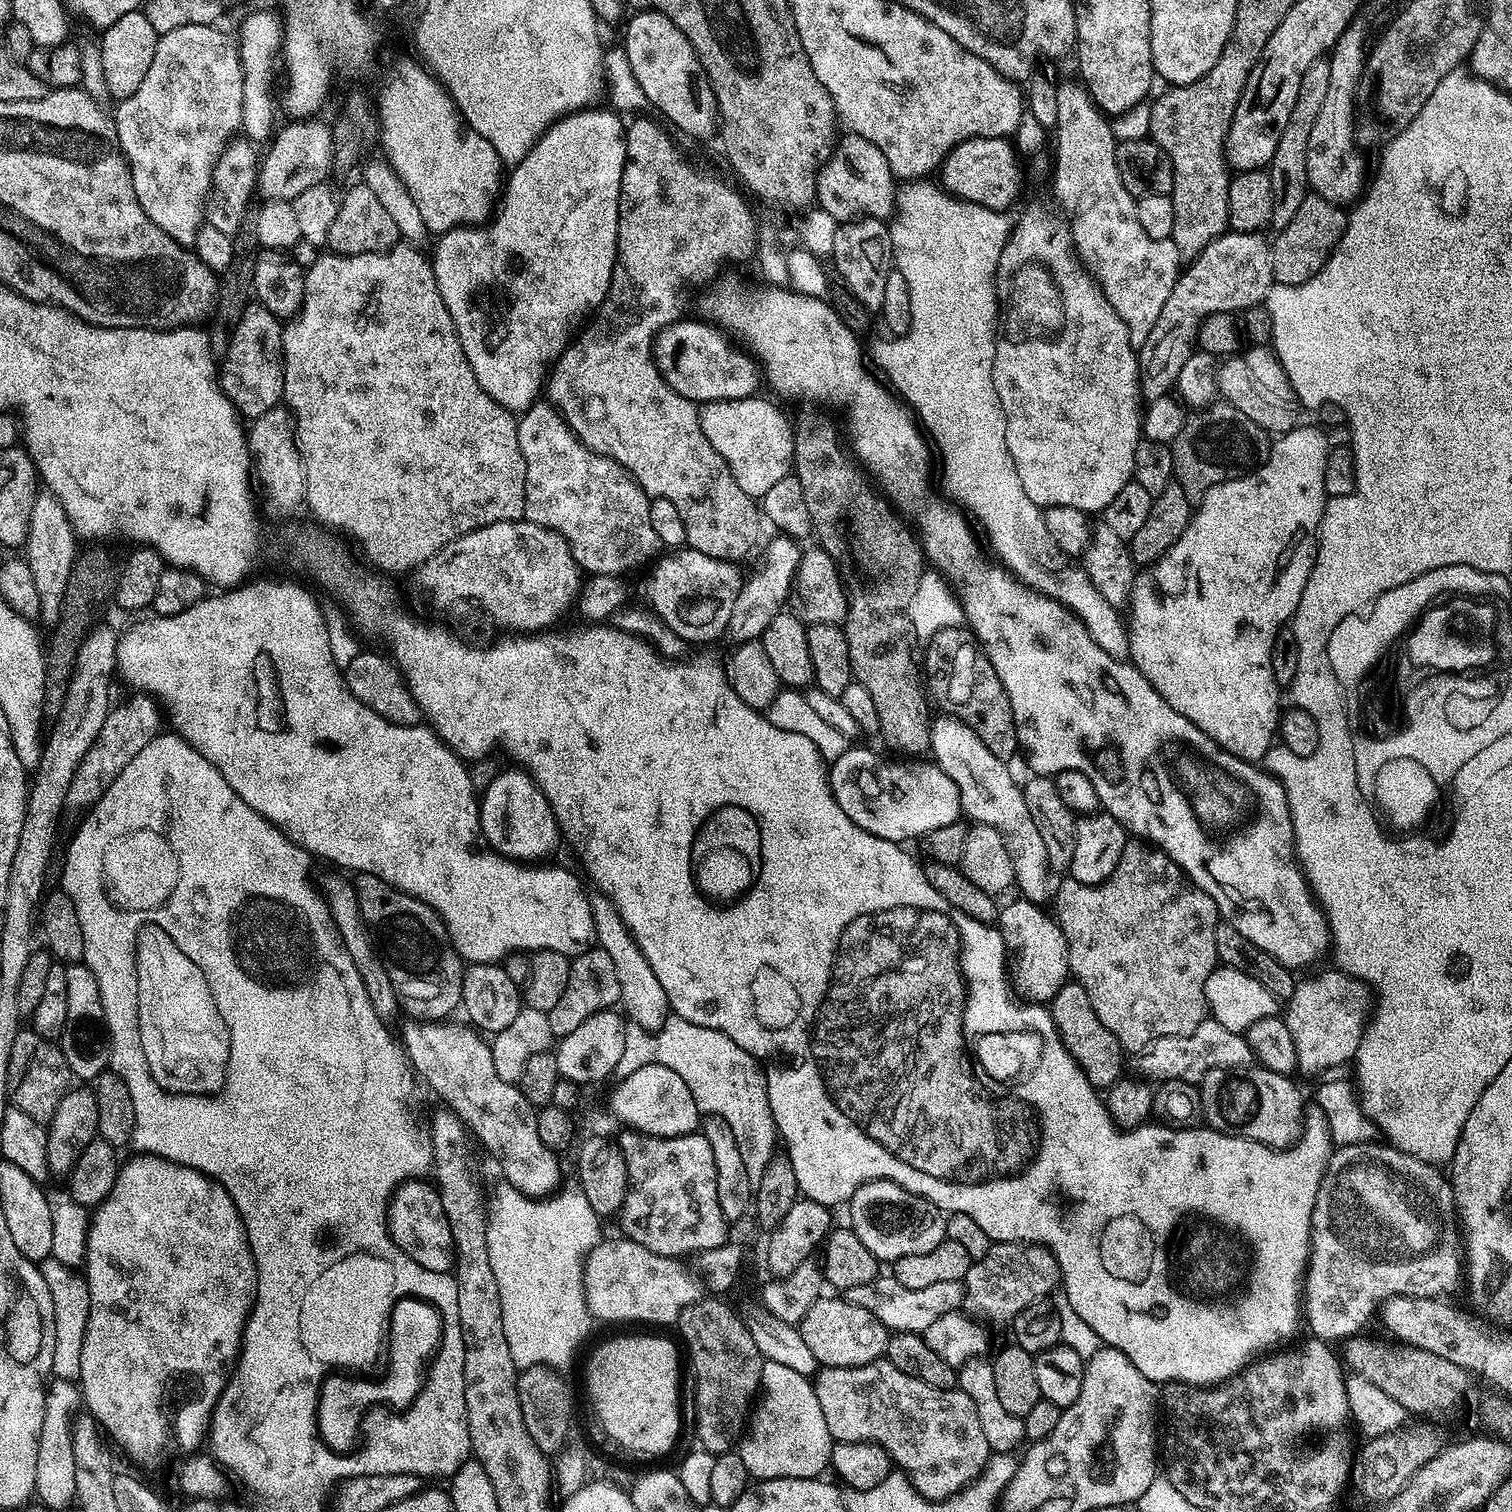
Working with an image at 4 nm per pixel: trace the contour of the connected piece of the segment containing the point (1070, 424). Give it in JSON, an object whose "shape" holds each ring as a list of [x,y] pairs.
{"shape":[[[1032,204],[1020,217],[1015,217],[1012,233],[1008,236],[1006,246],[1002,250],[1002,258],[998,258],[996,271],[996,302],[998,319],[996,322],[996,345],[994,346],[994,390],[998,390],[998,398],[1002,402],[1002,410],[1006,414],[1006,446],[1016,463],[1018,478],[1022,478],[1022,490],[1026,490],[1026,498],[1043,510],[1054,506],[1074,506],[1089,514],[1100,514],[1118,493],[1122,486],[1133,483],[1136,475],[1136,451],[1142,439],[1142,391],[1140,387],[1140,362],[1137,349],[1130,342],[1130,332],[1126,322],[1110,306],[1106,294],[1100,288],[1100,282],[1086,267],[1083,259],[1074,247],[1074,233],[1063,215],[1051,212],[1040,204]]]}

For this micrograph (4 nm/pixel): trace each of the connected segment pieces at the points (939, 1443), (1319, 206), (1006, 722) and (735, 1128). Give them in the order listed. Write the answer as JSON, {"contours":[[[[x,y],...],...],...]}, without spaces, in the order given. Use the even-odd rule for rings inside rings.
{"contours":[[[[886,1358],[853,1368],[821,1367],[814,1378],[814,1387],[818,1406],[822,1406],[822,1414],[826,1417],[826,1430],[830,1430],[833,1441],[882,1446],[893,1465],[908,1477],[924,1500],[948,1500],[963,1491],[979,1478],[988,1466],[988,1457],[993,1455],[969,1394],[951,1388],[935,1388],[918,1378],[910,1378],[910,1374],[902,1374],[902,1370]]],[[[1309,194],[1298,206],[1298,214],[1290,221],[1286,230],[1275,233],[1271,241],[1272,278],[1277,284],[1304,284],[1314,274],[1324,268],[1324,263],[1330,258],[1336,244],[1342,238],[1344,228],[1348,225],[1345,209],[1338,204],[1332,204],[1326,198]]],[[[967,627],[942,628],[938,634],[934,634],[931,640],[927,641],[926,648],[928,648],[928,653],[925,656],[923,653],[922,656],[922,672],[926,677],[926,688],[935,707],[937,704],[940,710],[947,715],[957,716],[963,724],[970,726],[970,730],[974,730],[974,734],[978,734],[978,738],[982,738],[986,750],[990,750],[990,754],[994,754],[999,760],[1011,761],[1011,756],[1015,752],[1017,755],[1020,748],[1014,726],[1014,710],[1010,710],[1010,698],[1006,694],[1006,686],[1002,686],[1002,678],[998,678],[990,658],[980,647],[980,641],[972,635]]],[[[688,1020],[688,1029],[680,1032],[680,1069],[677,1072],[684,1074],[683,1082],[690,1082],[689,1088],[694,1088],[694,1102],[702,1106],[705,1113],[715,1114],[726,1120],[738,1144],[739,1153],[742,1154],[746,1174],[753,1182],[759,1181],[766,1168],[770,1166],[772,1157],[778,1152],[778,1133],[770,1110],[768,1087],[761,1061],[755,1060],[746,1050],[742,1050],[742,1046],[738,1046],[738,1042],[726,1038],[726,1034],[722,1034],[718,1030],[699,1028],[694,1026],[694,1022]]]]}

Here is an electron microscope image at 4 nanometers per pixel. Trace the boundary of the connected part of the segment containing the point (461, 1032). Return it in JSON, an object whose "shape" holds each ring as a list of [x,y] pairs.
{"shape":[[[415,1018],[405,1021],[400,1032],[398,1031],[398,1036],[413,1073],[419,1079],[421,1076],[422,1079],[428,1080],[429,1086],[444,1099],[441,1101],[462,1118],[468,1131],[478,1141],[479,1147],[488,1148],[489,1154],[496,1159],[496,1164],[504,1175],[501,1177],[514,1185],[519,1192],[533,1198],[551,1193],[557,1187],[560,1170],[560,1164],[556,1161],[559,1160],[557,1153],[542,1146],[542,1138],[538,1138],[537,1109],[534,1105],[521,1094],[516,1084],[502,1082],[502,1078],[498,1078],[498,1073],[494,1071],[491,1043],[467,1023],[464,1025],[448,1024],[452,1022],[421,1022]]]}

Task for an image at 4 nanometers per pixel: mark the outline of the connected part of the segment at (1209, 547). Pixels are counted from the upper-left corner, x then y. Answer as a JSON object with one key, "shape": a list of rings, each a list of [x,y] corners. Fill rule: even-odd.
{"shape":[[[1297,426],[1283,433],[1273,443],[1265,464],[1261,464],[1247,476],[1214,486],[1214,490],[1210,490],[1193,511],[1192,520],[1186,526],[1182,538],[1178,538],[1178,542],[1170,546],[1168,553],[1151,565],[1150,570],[1145,571],[1148,572],[1145,576],[1143,573],[1137,579],[1130,606],[1132,620],[1130,616],[1128,654],[1131,663],[1147,678],[1150,686],[1154,686],[1154,690],[1158,690],[1158,694],[1162,694],[1162,698],[1166,698],[1166,702],[1170,702],[1170,706],[1174,706],[1174,710],[1182,714],[1182,718],[1190,718],[1190,722],[1194,722],[1194,726],[1198,726],[1198,730],[1205,732],[1218,746],[1249,762],[1263,761],[1264,755],[1274,747],[1274,741],[1277,739],[1282,707],[1280,708],[1280,688],[1276,685],[1276,672],[1272,669],[1272,651],[1276,648],[1276,635],[1279,634],[1280,627],[1283,624],[1285,627],[1291,621],[1302,598],[1302,590],[1306,590],[1306,582],[1316,565],[1320,519],[1326,503],[1324,471],[1330,449],[1325,429],[1320,426],[1313,427]]]}

